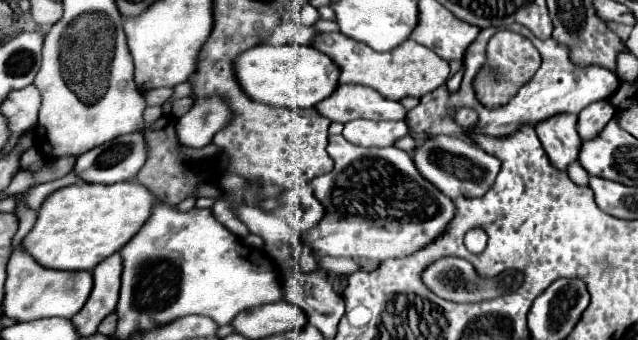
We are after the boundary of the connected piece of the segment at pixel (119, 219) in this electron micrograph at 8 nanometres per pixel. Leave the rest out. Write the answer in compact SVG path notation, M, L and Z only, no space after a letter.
M124 181L112 185L76 183L46 197L38 211L36 225L22 245L44 267L64 271L90 271L102 259L118 253L148 221L154 195L140 183Z

